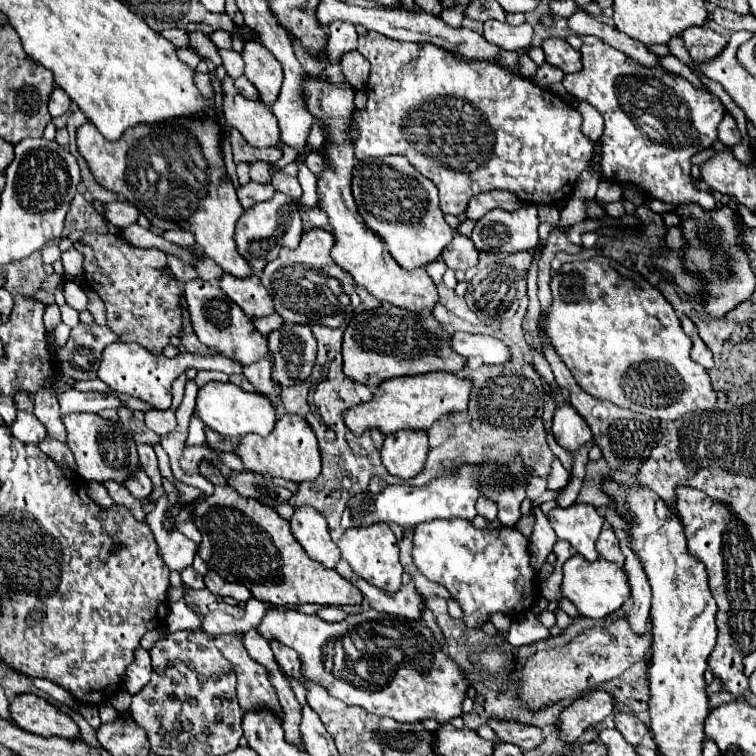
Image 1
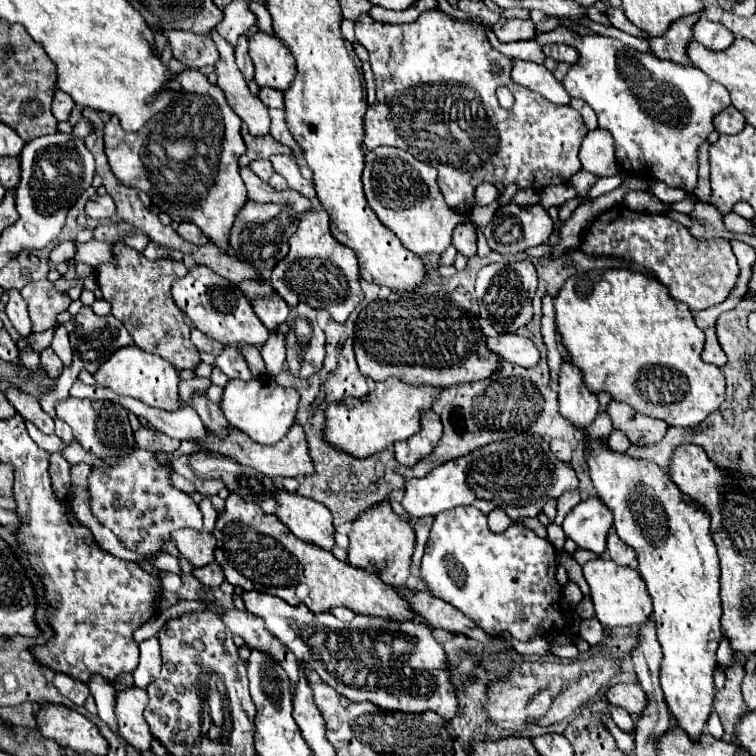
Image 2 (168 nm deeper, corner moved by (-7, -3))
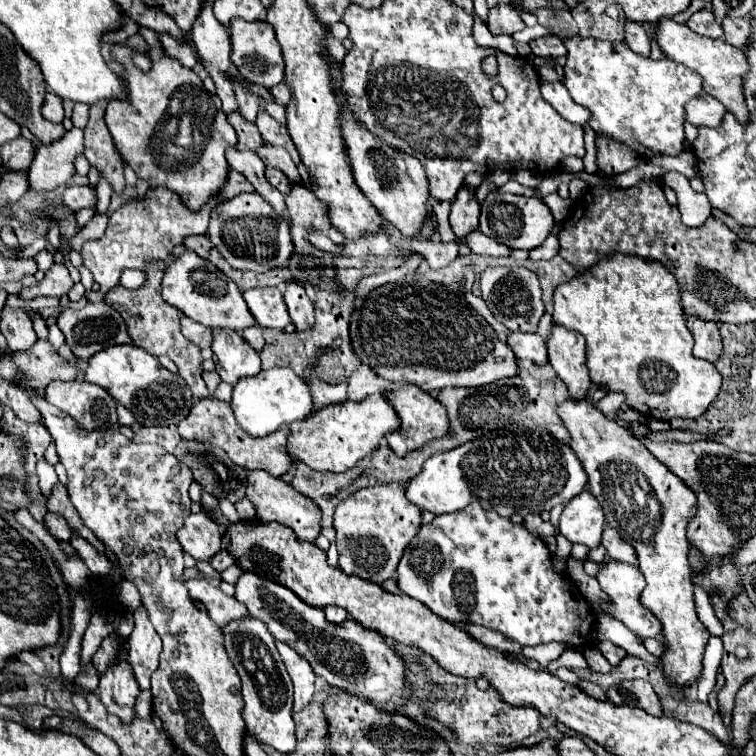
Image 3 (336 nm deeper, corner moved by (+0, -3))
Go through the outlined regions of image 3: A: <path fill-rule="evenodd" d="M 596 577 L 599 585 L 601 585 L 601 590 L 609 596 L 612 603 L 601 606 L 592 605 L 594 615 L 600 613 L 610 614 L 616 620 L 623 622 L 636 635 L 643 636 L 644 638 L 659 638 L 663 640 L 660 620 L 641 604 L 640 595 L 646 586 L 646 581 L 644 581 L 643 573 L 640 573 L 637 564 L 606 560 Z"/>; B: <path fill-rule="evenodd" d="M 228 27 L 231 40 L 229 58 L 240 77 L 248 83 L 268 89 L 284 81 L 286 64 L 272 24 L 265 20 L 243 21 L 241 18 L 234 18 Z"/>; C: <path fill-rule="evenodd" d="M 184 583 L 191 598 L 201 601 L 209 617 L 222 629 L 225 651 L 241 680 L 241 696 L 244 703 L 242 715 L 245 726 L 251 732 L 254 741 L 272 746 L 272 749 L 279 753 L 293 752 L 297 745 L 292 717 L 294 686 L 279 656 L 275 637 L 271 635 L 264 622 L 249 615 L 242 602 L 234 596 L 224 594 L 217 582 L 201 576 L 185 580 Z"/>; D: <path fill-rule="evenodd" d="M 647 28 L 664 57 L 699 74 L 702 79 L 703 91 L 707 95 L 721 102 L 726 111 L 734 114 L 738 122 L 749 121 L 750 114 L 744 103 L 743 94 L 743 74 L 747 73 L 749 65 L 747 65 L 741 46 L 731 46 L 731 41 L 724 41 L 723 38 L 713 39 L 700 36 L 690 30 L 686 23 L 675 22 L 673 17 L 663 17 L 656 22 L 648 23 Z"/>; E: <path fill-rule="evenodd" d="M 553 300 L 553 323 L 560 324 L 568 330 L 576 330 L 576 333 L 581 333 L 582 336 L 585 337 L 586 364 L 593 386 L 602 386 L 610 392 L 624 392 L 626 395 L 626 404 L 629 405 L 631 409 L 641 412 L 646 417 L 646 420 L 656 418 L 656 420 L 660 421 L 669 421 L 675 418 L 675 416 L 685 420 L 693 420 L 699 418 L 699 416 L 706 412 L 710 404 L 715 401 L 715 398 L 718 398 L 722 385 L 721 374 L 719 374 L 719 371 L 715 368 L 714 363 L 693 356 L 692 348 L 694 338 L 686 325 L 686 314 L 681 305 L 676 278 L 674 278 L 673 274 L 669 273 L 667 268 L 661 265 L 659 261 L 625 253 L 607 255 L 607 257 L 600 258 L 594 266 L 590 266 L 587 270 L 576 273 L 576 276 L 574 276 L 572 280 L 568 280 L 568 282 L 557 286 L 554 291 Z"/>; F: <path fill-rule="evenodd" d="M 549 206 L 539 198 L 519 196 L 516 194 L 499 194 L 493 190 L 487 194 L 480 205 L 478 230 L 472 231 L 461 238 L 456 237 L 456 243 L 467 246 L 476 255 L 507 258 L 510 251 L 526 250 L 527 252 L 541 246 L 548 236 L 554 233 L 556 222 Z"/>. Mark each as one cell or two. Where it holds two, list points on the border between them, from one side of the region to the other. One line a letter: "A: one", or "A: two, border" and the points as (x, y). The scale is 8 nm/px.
A: one
B: one
C: two, border (248, 615), (236, 620), (230, 620), (222, 629)
D: one
E: one
F: two, border (478, 229), (502, 242), (510, 250)

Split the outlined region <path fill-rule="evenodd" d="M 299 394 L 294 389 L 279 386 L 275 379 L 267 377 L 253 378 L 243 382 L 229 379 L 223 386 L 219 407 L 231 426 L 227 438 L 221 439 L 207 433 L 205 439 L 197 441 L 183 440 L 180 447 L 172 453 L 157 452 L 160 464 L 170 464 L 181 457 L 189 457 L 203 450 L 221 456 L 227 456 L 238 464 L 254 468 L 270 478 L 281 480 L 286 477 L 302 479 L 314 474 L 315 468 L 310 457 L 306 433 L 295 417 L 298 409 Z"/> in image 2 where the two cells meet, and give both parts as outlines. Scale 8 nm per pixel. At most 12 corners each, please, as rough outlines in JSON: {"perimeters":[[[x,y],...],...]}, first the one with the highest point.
{"perimeters":[[[229,379],[219,407],[259,444],[294,424],[299,394],[275,379]],[[295,421],[276,444],[259,444],[231,427],[183,440],[160,464],[199,450],[227,456],[277,480],[315,471],[306,433]]]}

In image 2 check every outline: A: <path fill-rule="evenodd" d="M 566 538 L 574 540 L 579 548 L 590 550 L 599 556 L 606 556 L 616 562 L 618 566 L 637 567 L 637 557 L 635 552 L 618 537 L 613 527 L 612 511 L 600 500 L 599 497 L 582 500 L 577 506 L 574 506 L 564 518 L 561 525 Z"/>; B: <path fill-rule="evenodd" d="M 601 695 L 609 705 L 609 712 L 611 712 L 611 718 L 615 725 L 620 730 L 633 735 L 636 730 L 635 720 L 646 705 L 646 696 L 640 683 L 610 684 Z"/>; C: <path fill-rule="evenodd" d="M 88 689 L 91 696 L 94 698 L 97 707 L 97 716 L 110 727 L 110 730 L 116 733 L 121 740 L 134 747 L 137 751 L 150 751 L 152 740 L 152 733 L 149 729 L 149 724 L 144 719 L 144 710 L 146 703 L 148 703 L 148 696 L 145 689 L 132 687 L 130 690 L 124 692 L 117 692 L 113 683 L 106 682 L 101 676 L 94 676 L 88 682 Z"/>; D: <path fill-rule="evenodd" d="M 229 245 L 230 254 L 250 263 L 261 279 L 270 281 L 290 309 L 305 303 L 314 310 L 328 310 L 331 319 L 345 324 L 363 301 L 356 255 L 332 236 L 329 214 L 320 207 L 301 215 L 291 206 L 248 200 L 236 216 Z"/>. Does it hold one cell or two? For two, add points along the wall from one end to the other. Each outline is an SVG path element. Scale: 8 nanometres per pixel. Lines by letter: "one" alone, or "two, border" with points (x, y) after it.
A: two, border (613, 527), (607, 533), (606, 555)
B: two, border (609, 705), (623, 708), (634, 721)
C: two, border (117, 692), (114, 706), (116, 733)
D: two, border (301, 215), (297, 230), (288, 239), (287, 253), (272, 268), (269, 280)

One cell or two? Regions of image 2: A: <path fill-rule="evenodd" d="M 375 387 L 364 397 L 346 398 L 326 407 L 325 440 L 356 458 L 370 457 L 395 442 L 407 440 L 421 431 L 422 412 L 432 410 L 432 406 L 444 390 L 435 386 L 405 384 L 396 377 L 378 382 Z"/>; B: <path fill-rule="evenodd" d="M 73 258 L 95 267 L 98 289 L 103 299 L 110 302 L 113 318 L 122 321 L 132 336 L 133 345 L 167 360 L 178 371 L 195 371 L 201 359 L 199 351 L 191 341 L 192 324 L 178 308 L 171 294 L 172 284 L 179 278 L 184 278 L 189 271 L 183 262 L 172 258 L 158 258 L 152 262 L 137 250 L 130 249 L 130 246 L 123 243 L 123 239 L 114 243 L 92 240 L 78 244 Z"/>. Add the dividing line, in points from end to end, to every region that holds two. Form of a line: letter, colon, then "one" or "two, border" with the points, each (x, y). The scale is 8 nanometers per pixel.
A: one
B: two, border (112, 243), (111, 258), (99, 263), (95, 267)

